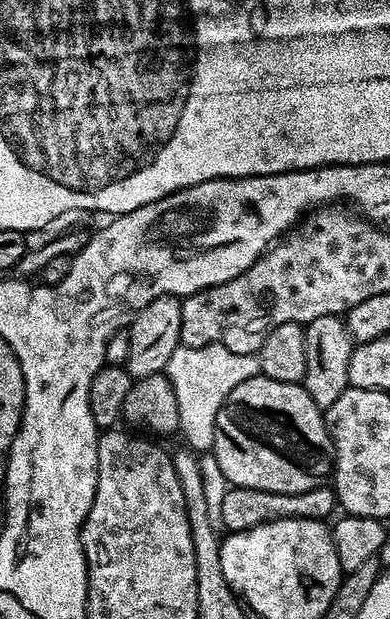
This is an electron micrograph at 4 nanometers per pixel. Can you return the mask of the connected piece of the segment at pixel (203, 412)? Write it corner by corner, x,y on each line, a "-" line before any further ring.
220,344
203,347
184,347
179,345
168,357
168,365
164,372
170,380
172,392
179,405
179,428
191,451
206,453
214,445
214,426
216,413
220,413
220,405
240,385
240,381
248,381
248,377
259,374
257,355
232,353
232,349
224,349

